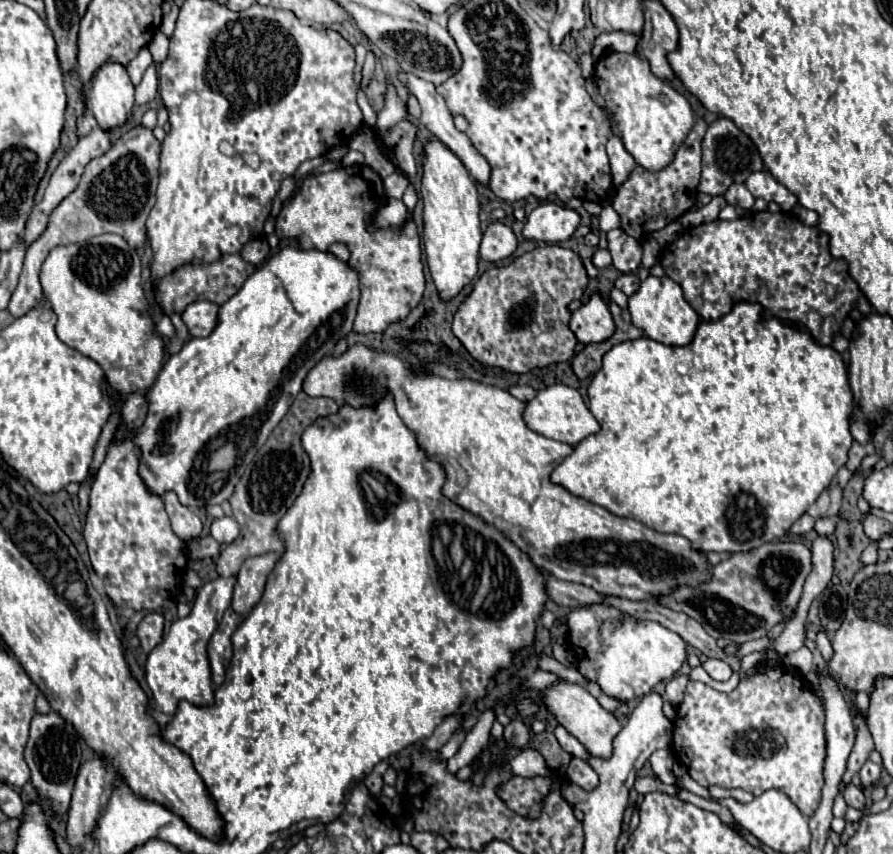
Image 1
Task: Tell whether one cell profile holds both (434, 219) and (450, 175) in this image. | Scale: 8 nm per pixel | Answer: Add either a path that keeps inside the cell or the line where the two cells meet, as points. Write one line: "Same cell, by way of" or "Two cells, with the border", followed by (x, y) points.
Same cell, by way of (442, 197)

